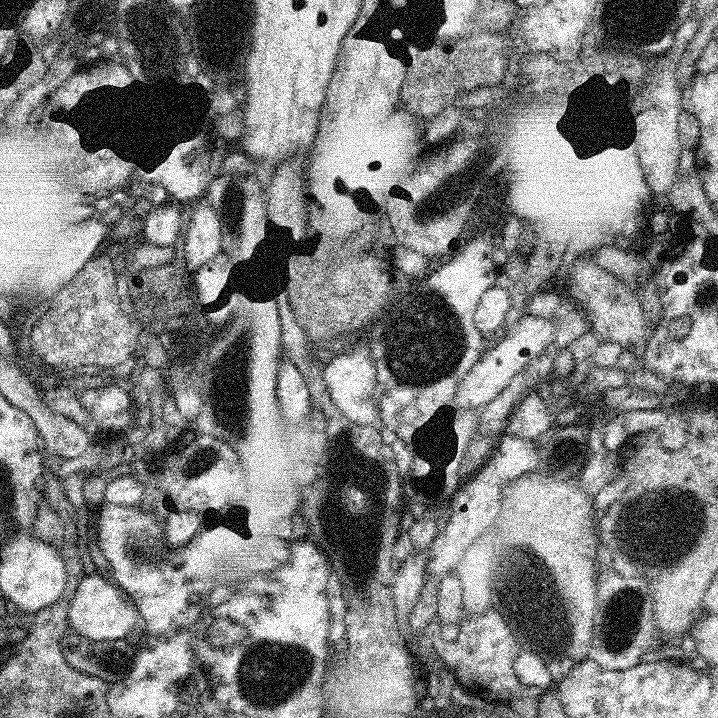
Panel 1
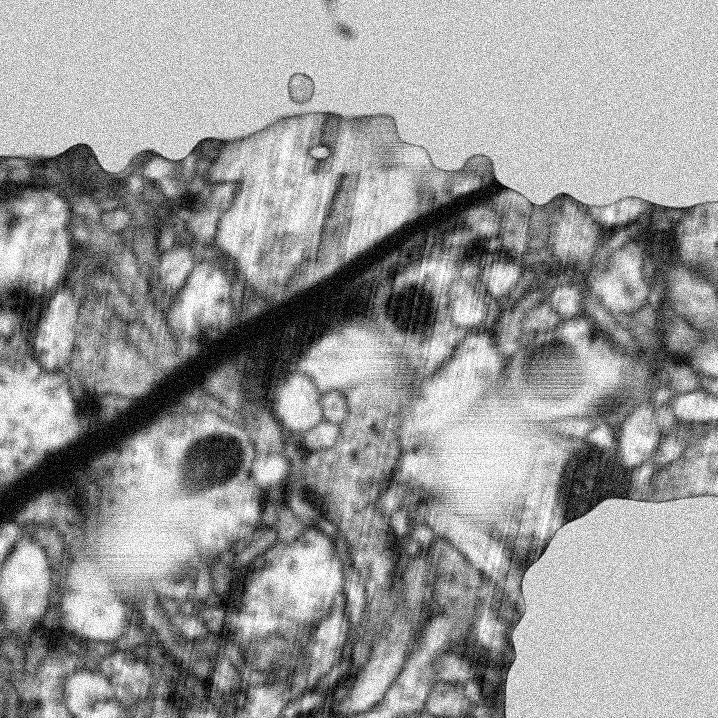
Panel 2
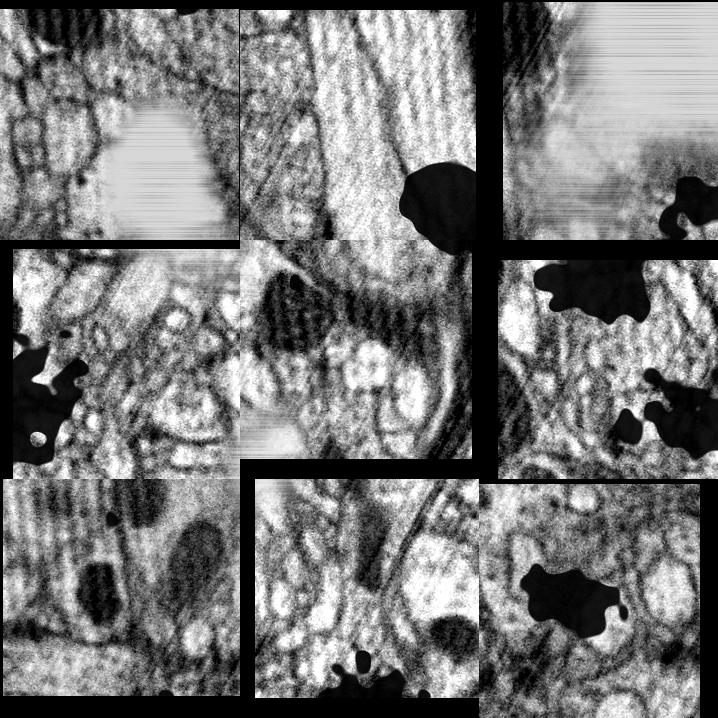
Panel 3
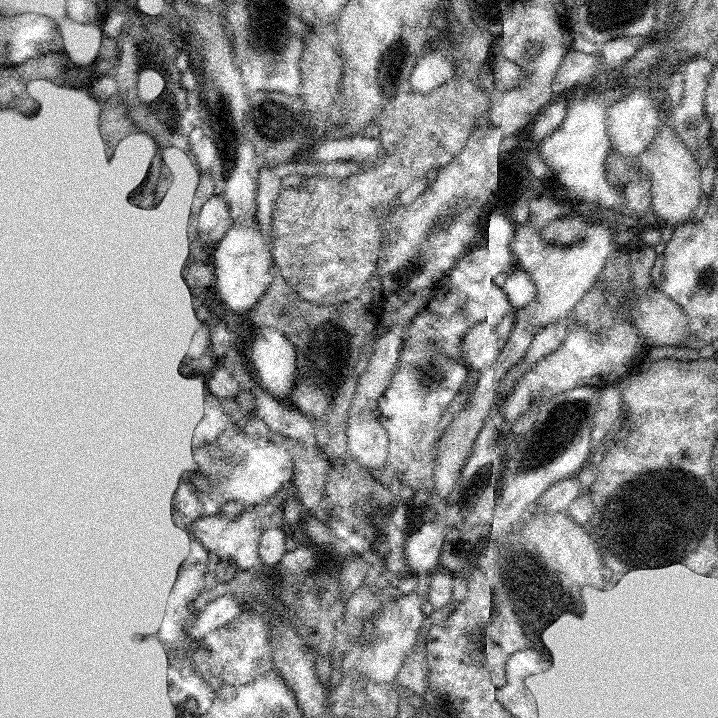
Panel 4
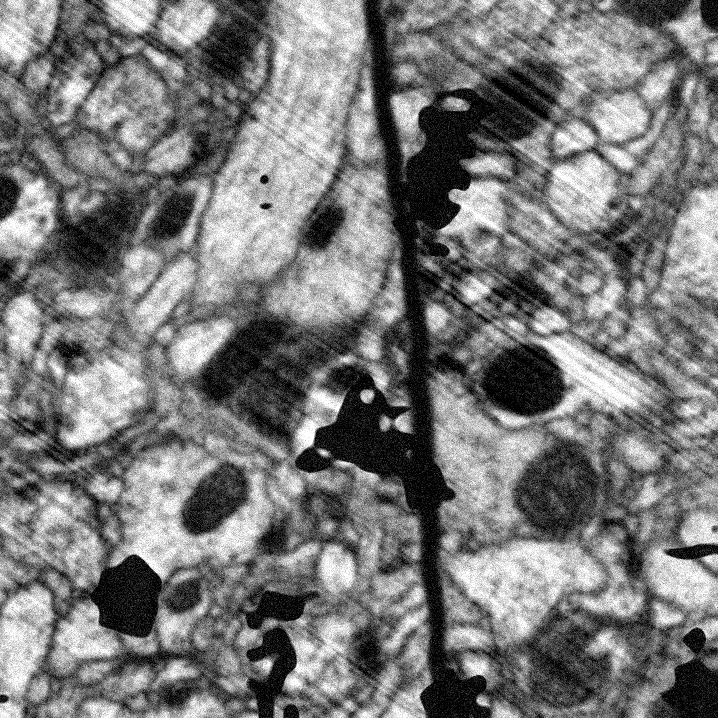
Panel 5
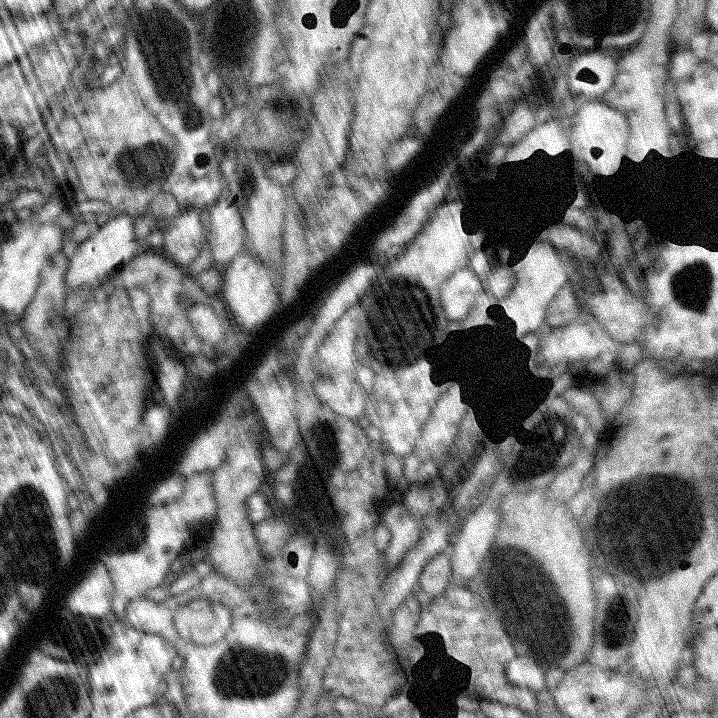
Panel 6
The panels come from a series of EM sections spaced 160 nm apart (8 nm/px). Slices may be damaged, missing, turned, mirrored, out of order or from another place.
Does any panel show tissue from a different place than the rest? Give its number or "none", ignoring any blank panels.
none

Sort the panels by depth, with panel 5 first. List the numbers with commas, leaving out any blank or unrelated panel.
5, 2, 3, 1, 6, 4

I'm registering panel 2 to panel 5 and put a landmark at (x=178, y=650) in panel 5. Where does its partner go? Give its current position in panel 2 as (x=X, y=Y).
(x=174, y=634)

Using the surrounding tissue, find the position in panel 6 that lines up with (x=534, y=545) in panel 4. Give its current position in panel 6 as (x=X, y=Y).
(x=524, y=555)

